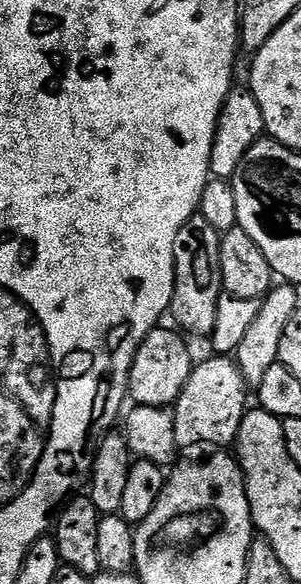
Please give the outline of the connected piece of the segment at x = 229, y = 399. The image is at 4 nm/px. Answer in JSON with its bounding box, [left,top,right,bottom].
[170,356,246,449]

